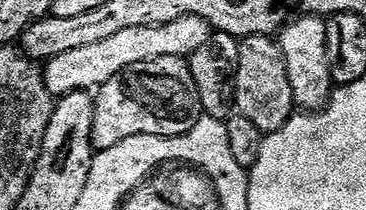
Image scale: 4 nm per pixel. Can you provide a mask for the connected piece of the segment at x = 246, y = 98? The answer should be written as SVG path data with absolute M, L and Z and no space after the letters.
M248 36L240 41L234 105L265 135L278 132L294 115L296 104L284 56L272 37Z

